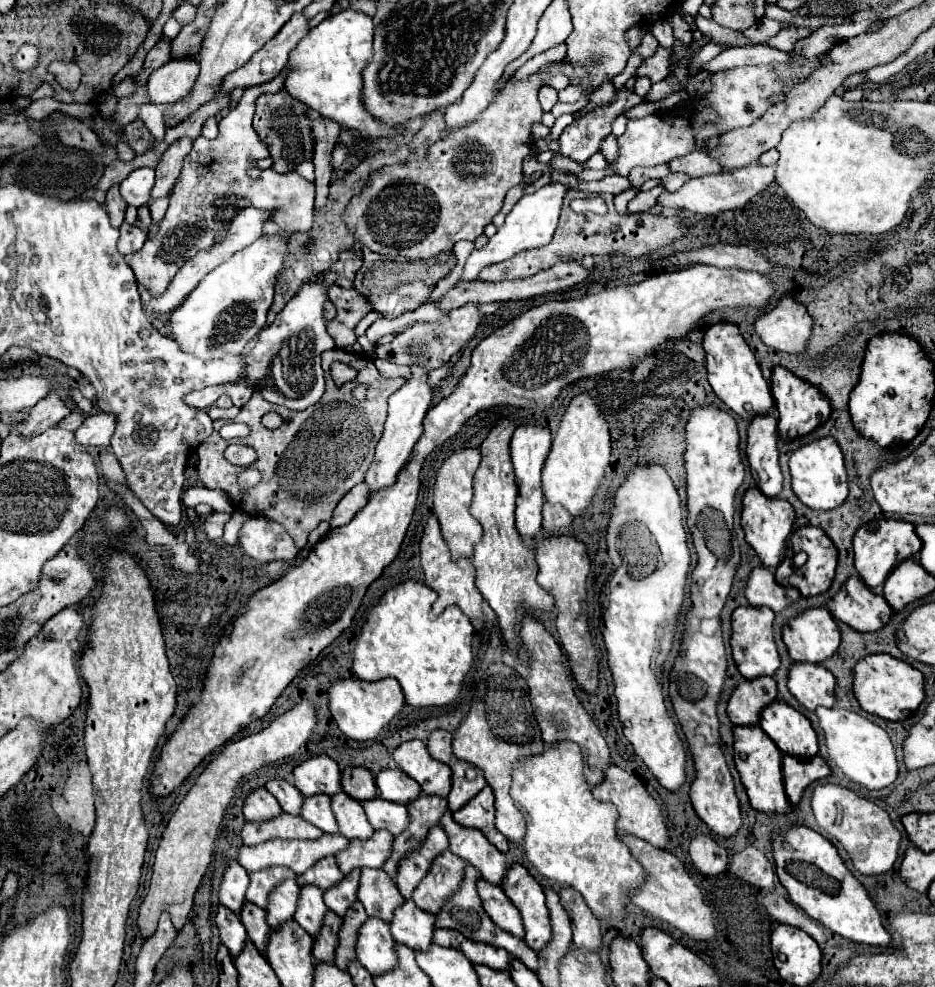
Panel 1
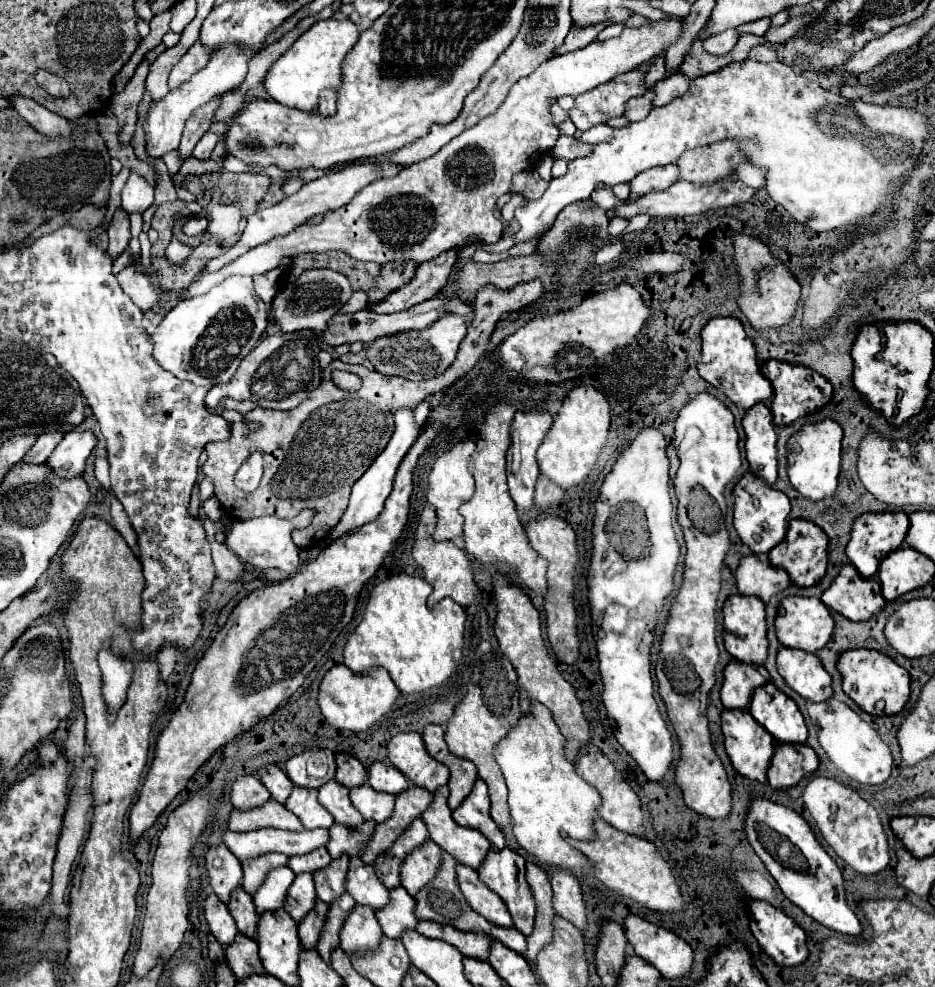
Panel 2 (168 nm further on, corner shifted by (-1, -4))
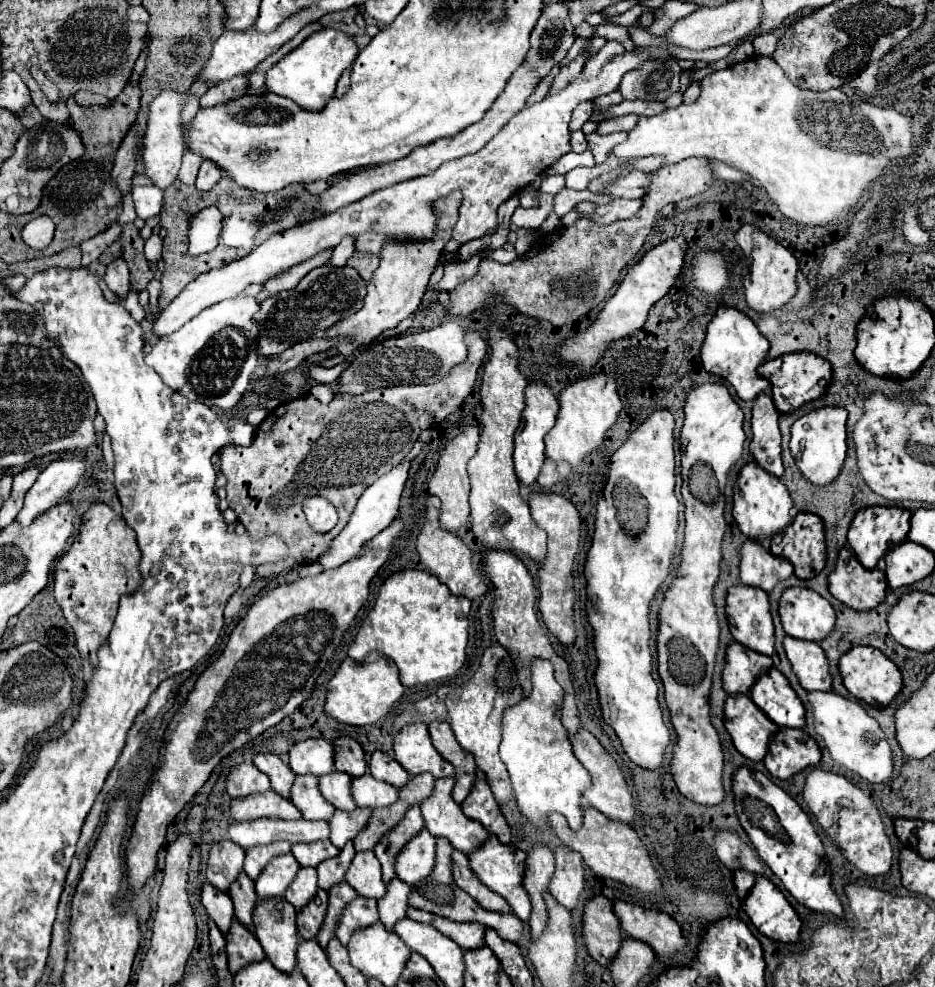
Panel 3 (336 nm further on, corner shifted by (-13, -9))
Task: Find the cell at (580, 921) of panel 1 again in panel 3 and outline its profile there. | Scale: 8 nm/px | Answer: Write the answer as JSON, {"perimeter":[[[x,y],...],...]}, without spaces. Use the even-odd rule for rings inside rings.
{"perimeter":[[[561,846],[555,848],[555,872],[549,882],[549,892],[559,904],[573,910],[583,892],[583,860],[581,854]]]}

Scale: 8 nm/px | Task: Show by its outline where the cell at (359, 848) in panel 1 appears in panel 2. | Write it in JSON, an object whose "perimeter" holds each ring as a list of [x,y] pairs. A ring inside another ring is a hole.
{"perimeter":[[[365,821],[363,827],[359,829],[347,829],[343,825],[333,825],[329,829],[331,833],[331,841],[327,843],[327,851],[333,859],[339,859],[343,853],[347,853],[349,857],[359,857],[361,849],[371,841],[373,833],[375,833],[373,821]]]}

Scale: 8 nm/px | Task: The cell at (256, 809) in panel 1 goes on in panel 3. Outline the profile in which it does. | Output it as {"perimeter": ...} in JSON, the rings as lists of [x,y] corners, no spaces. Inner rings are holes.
{"perimeter":[[[243,762],[231,768],[231,772],[225,778],[225,788],[231,798],[243,798],[253,792],[265,792],[269,790],[269,778],[255,768],[251,762]]]}

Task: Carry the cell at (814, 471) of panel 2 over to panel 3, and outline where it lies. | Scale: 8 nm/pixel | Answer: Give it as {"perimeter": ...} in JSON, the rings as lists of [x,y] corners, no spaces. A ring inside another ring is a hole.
{"perimeter":[[[823,406],[819,410],[807,412],[803,414],[799,420],[795,420],[795,424],[791,426],[791,440],[789,440],[789,448],[791,454],[799,466],[799,470],[803,472],[803,476],[817,484],[817,486],[827,486],[831,480],[837,478],[843,460],[845,460],[845,452],[847,452],[847,410],[841,406]]]}

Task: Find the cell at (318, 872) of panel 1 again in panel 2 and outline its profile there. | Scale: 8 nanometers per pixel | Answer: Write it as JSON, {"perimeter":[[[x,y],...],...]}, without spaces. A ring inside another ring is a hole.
{"perimeter":[[[315,849],[315,853],[307,853],[307,857],[297,857],[297,859],[289,859],[289,867],[295,875],[299,873],[315,873],[321,871],[325,867],[331,865],[331,857],[327,853],[327,849]]]}

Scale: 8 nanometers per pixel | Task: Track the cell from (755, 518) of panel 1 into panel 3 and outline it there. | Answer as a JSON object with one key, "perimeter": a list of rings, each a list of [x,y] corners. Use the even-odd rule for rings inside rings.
{"perimeter":[[[749,462],[741,468],[733,488],[733,518],[739,530],[747,538],[753,538],[759,542],[771,540],[773,534],[777,534],[787,524],[791,524],[791,514],[789,514],[791,506],[793,506],[793,500],[777,476],[761,470],[757,462]]]}

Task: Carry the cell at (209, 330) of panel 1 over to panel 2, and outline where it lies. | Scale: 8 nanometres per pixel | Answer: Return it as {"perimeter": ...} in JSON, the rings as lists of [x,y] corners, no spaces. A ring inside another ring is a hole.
{"perimeter":[[[231,275],[205,295],[179,301],[151,335],[155,359],[179,379],[195,381],[203,387],[227,383],[243,357],[261,341],[269,325],[269,309],[253,289],[253,277]]]}

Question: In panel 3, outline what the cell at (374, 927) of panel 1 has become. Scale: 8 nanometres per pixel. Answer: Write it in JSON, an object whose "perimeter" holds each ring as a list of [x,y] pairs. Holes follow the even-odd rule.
{"perimeter":[[[357,896],[355,900],[351,900],[343,914],[339,916],[339,924],[335,930],[335,936],[339,938],[339,942],[343,946],[347,946],[351,934],[357,928],[365,928],[379,922],[379,912],[377,912],[377,900],[375,898],[365,898],[365,896]]]}

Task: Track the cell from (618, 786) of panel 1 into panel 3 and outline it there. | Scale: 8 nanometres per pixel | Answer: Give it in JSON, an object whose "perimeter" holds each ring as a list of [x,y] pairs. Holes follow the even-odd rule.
{"perimeter":[[[583,728],[573,734],[571,744],[573,744],[575,756],[579,758],[579,762],[587,768],[587,772],[589,772],[589,776],[591,776],[591,788],[587,788],[587,790],[583,792],[585,800],[587,800],[593,808],[597,808],[597,810],[601,810],[605,816],[609,816],[611,820],[621,820],[621,822],[625,822],[625,824],[631,824],[633,818],[635,818],[633,796],[631,796],[631,792],[629,792],[629,788],[627,788],[627,782],[625,782],[625,778],[623,778],[623,774],[621,774],[617,762],[605,752],[605,748],[599,744],[599,740],[597,740],[591,732],[587,732],[587,730],[583,730]]]}

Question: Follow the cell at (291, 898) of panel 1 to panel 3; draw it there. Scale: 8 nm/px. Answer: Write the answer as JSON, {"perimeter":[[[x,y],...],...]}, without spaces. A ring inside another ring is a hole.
{"perimeter":[[[281,854],[277,858],[273,858],[263,872],[259,874],[259,878],[255,880],[255,890],[257,896],[263,898],[273,898],[273,896],[283,896],[287,886],[293,882],[295,874],[299,870],[299,862],[295,862],[293,854]]]}

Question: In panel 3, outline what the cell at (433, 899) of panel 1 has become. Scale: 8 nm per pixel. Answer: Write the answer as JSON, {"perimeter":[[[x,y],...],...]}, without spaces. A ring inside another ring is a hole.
{"perimeter":[[[423,828],[395,856],[395,874],[399,880],[415,886],[435,864],[435,838]]]}

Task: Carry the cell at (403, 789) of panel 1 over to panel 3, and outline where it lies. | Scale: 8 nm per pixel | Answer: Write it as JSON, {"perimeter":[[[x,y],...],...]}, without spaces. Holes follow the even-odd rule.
{"perimeter":[[[373,752],[371,754],[369,772],[371,772],[373,778],[383,780],[383,782],[387,782],[387,784],[391,784],[395,788],[397,786],[405,786],[407,780],[409,780],[407,770],[385,752]]]}

